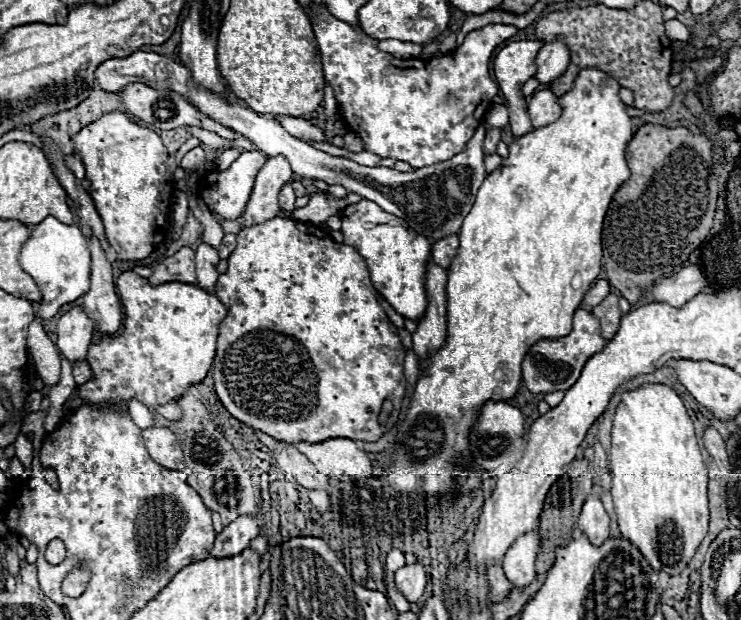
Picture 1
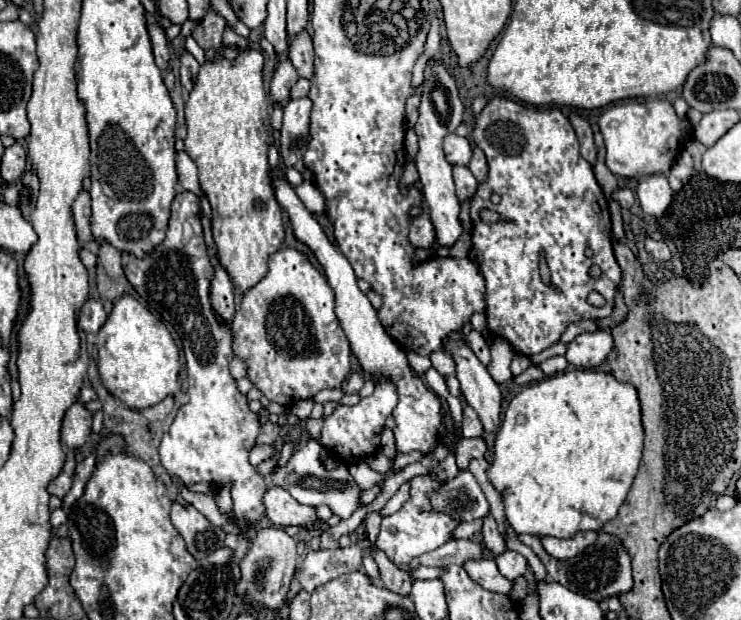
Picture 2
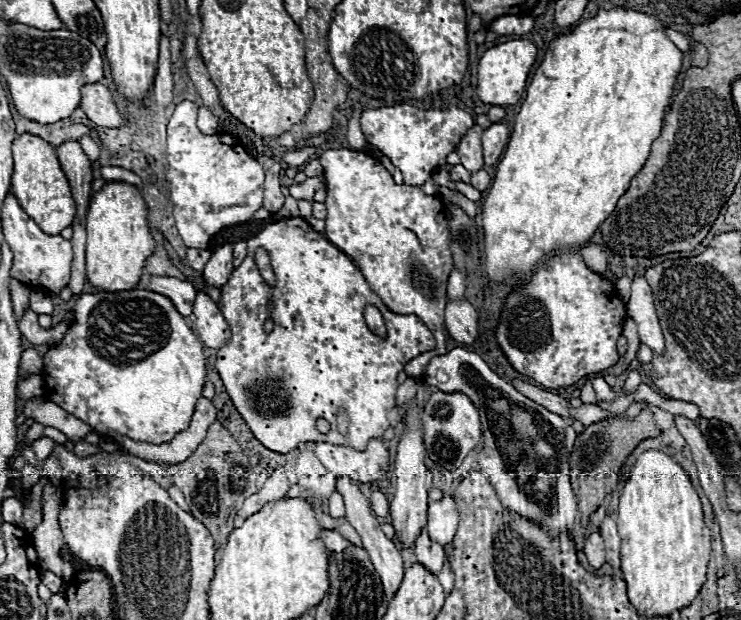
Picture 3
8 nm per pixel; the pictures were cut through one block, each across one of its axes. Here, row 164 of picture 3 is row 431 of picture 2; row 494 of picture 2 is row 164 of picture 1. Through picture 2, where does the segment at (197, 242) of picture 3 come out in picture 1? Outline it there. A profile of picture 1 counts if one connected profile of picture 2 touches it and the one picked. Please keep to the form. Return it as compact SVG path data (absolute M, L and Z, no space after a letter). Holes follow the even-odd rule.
M242 152L240 158L230 166L230 170L208 172L204 176L204 180L200 182L200 198L208 204L208 208L216 216L220 216L224 220L238 220L250 200L250 192L254 188L254 178L264 162L266 162L266 156L262 156L260 152Z

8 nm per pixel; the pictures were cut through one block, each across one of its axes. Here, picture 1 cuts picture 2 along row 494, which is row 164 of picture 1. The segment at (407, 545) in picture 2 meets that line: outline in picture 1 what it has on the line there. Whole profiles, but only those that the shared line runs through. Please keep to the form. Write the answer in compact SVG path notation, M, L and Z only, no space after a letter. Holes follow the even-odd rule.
M312 2L312 8L304 8L304 10L308 12L310 22L314 26L326 82L334 90L334 96L340 106L340 116L348 126L348 130L362 138L364 148L368 152L380 158L404 160L412 168L424 168L436 162L450 160L454 154L464 150L464 144L472 140L480 120L492 106L492 98L500 92L498 84L490 78L488 64L492 58L492 52L500 42L508 40L518 32L518 28L510 24L488 24L484 28L478 28L466 34L464 42L454 52L434 56L424 64L422 60L416 60L416 58L400 60L388 52L382 52L378 48L380 40L366 36L360 30L360 26L352 26L342 20L336 20L334 16L330 16L324 4Z

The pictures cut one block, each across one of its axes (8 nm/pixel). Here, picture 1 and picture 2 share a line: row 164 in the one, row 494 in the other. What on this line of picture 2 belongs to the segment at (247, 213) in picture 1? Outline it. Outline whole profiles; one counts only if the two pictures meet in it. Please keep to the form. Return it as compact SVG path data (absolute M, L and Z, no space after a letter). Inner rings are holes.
M272 486L264 492L264 508L266 508L266 516L270 518L270 522L274 526L306 526L306 528L318 528L318 530L326 530L326 522L318 520L316 512L312 506L304 506L298 504L288 490L280 488L280 486ZM314 520L318 520L318 524L314 524Z

